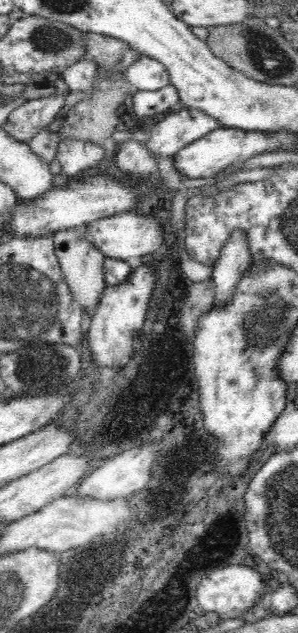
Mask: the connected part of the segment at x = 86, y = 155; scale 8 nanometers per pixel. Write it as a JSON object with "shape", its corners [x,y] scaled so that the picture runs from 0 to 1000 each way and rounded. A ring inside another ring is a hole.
{"shape":[[[225,218],[195,226],[191,250],[205,259],[205,286],[326,265],[346,251],[352,229],[258,218]]]}

